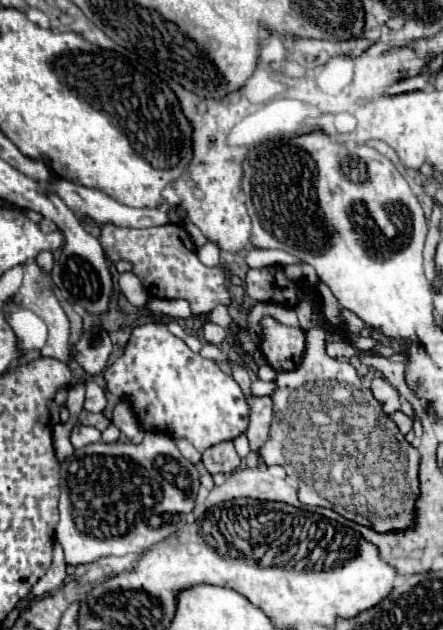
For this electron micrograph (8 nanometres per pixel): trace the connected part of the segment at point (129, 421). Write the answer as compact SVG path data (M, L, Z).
M119 402L113 410L113 424L127 436L129 442L141 442L143 440L143 430L139 428L137 420L133 418L131 408L125 402Z

